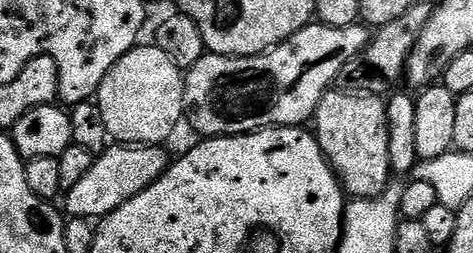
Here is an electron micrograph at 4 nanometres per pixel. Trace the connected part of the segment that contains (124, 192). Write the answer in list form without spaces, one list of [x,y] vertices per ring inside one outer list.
[[[113,144],[94,157],[91,172],[79,180],[79,184],[68,187],[64,195],[63,210],[69,218],[100,220],[111,212],[125,208],[129,201],[140,199],[141,193],[165,175],[171,165],[171,158],[164,154],[160,145],[131,146]]]

